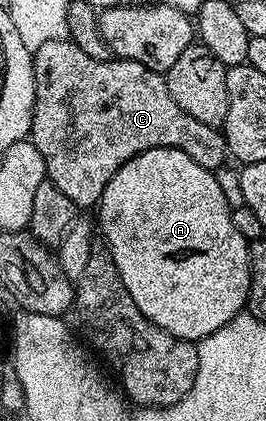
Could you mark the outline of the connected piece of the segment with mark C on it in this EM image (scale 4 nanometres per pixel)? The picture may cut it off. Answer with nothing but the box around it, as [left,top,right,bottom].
[31,38,229,210]

